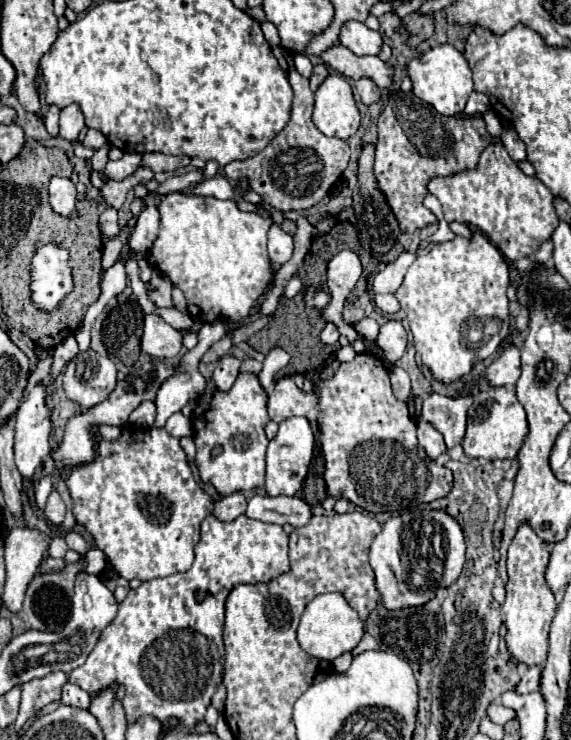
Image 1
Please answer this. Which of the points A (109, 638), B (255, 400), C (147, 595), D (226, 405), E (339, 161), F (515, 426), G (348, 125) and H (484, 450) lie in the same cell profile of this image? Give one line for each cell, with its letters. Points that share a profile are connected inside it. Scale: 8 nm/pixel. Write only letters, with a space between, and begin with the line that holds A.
A C
B D
E
F H
G

